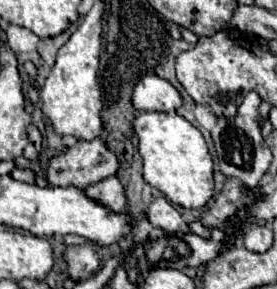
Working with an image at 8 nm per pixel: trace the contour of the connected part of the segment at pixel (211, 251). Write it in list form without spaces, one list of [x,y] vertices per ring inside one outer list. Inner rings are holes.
[[[211,228],[211,236],[209,238],[197,236],[193,232],[181,234],[179,240],[183,240],[187,244],[187,248],[189,248],[187,266],[201,266],[201,264],[213,260],[225,248],[229,238],[231,238],[231,234],[221,230],[221,228]]]

